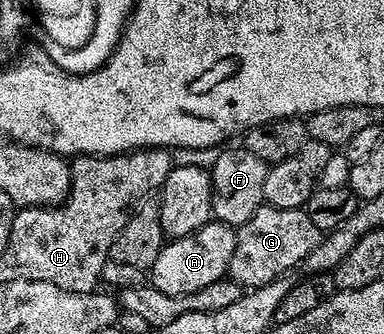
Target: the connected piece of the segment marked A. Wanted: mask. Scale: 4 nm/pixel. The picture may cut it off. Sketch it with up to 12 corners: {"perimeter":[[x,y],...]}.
{"perimeter":[[235,228],[169,240],[150,266],[160,293],[196,293],[229,272]]}

